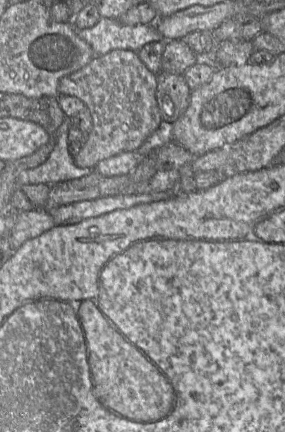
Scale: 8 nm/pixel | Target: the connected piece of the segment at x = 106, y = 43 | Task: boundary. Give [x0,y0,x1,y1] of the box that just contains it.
[78,17,167,56]

